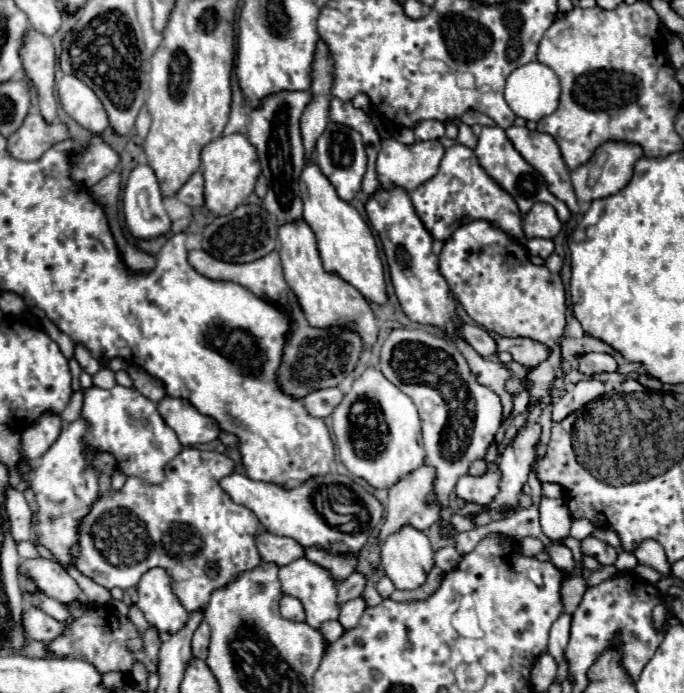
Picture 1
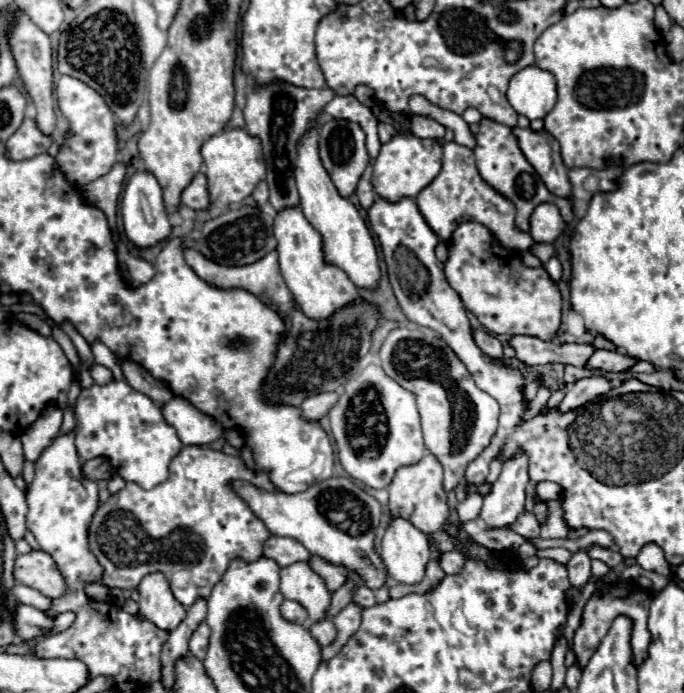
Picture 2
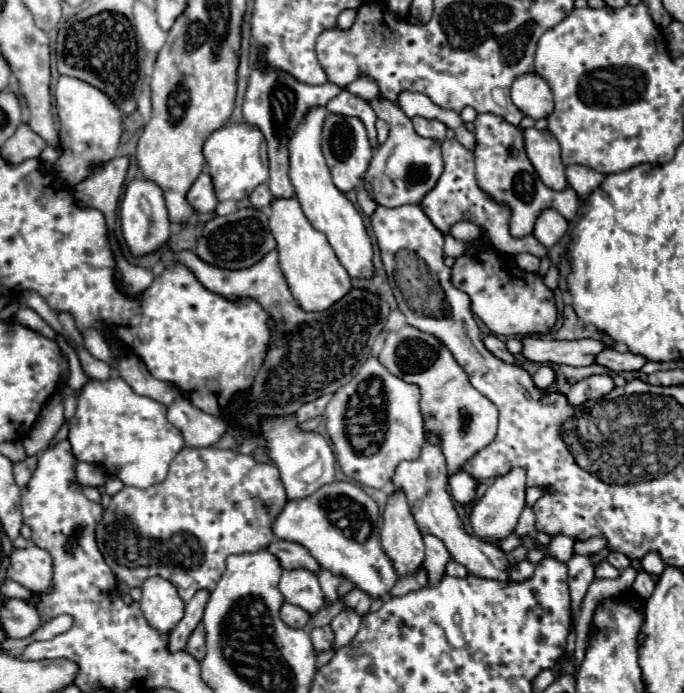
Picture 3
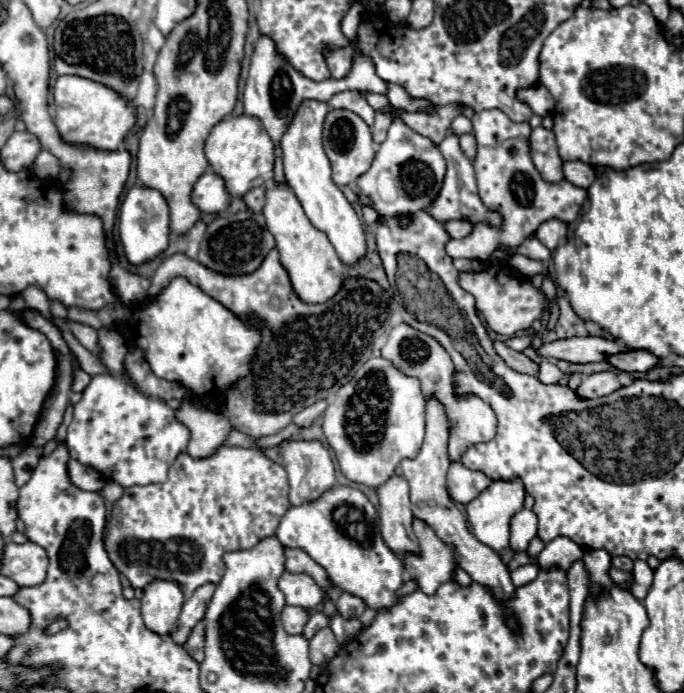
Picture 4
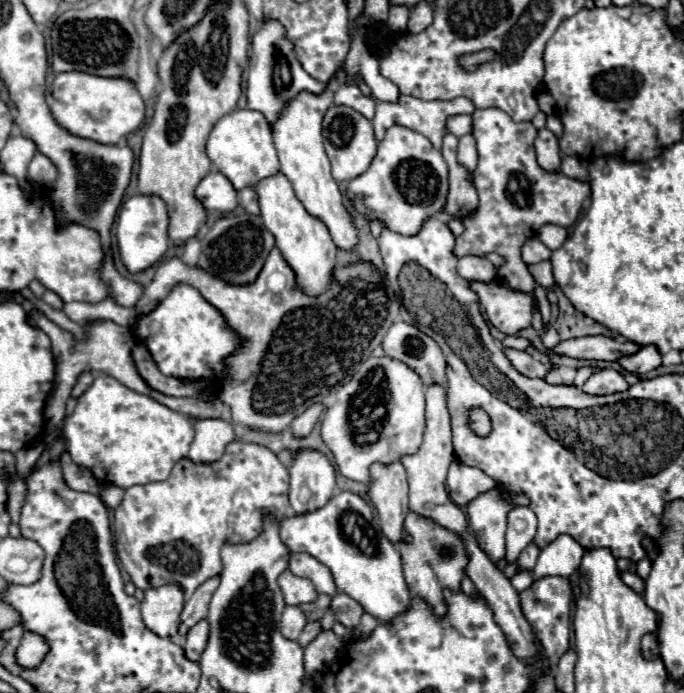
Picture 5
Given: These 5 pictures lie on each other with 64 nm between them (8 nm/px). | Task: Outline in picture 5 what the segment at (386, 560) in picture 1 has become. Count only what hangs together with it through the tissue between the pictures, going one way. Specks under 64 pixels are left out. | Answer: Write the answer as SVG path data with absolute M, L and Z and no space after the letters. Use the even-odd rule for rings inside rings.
M402 462L392 464L372 464L368 498L374 504L378 518L382 522L382 532L392 542L400 542L402 522L408 514L408 482Z

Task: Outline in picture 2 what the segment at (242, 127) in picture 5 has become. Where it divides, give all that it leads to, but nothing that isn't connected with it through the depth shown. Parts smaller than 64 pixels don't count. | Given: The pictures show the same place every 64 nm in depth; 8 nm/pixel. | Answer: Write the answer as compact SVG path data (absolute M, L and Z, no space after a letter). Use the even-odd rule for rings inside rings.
M232 128L232 130L224 130L220 134L214 134L210 140L204 142L202 156L204 156L204 164L206 164L210 200L218 208L224 208L230 202L248 198L252 194L252 190L256 188L256 184L266 178L262 144L256 136L250 136L242 128Z

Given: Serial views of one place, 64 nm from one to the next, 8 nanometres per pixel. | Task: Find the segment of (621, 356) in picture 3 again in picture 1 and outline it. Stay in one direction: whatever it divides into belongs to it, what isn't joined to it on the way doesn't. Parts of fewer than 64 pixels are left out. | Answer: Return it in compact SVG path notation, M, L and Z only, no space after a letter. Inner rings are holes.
M584 354L578 362L578 368L582 374L592 376L598 372L616 372L618 370L618 362L610 356L610 354Z

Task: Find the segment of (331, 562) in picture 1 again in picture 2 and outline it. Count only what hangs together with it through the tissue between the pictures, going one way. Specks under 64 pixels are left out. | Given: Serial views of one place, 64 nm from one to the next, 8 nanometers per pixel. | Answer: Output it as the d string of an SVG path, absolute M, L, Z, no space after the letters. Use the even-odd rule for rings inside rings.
M312 556L310 566L312 566L312 570L324 580L324 584L326 584L326 588L328 588L330 594L334 594L334 592L346 582L346 574L348 574L348 572L346 572L344 568L336 568L336 566L332 566L332 564L320 560L318 556Z

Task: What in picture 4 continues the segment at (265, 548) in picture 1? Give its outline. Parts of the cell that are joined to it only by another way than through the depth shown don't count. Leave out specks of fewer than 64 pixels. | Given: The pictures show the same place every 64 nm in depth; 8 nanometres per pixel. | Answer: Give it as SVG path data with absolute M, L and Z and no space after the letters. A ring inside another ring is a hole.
M286 548L284 554L286 554L286 570L288 570L288 572L312 576L314 582L316 582L322 590L324 590L324 588L332 588L326 570L324 570L316 560L312 560L304 550Z

